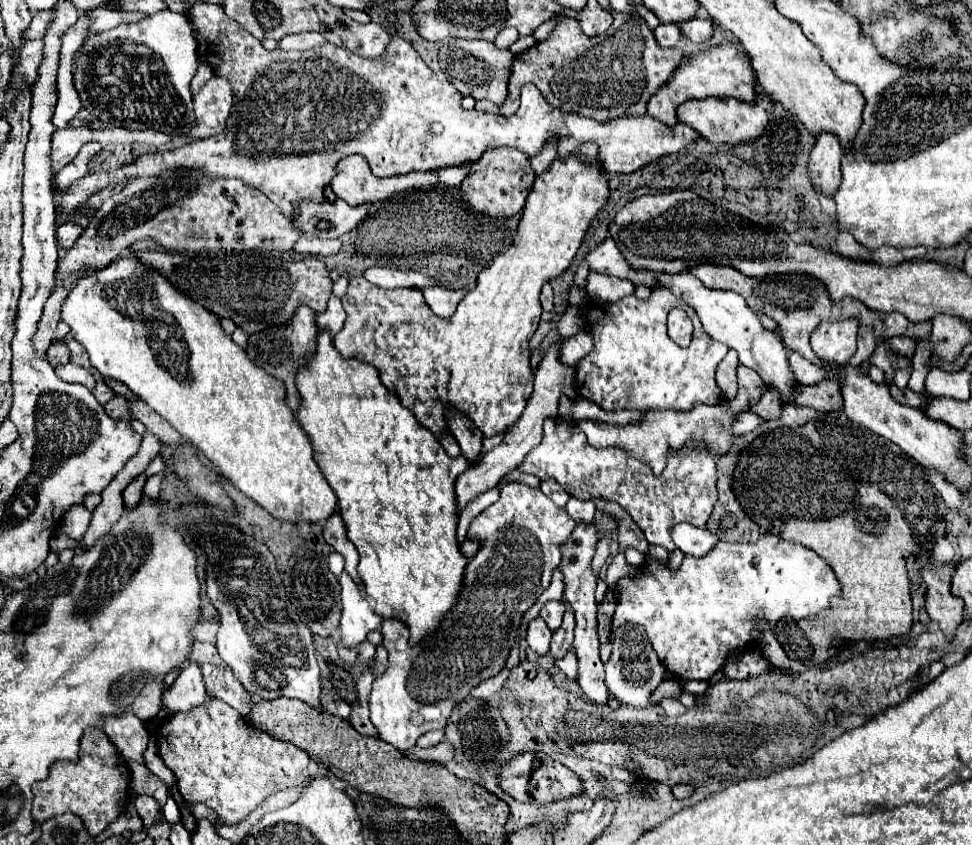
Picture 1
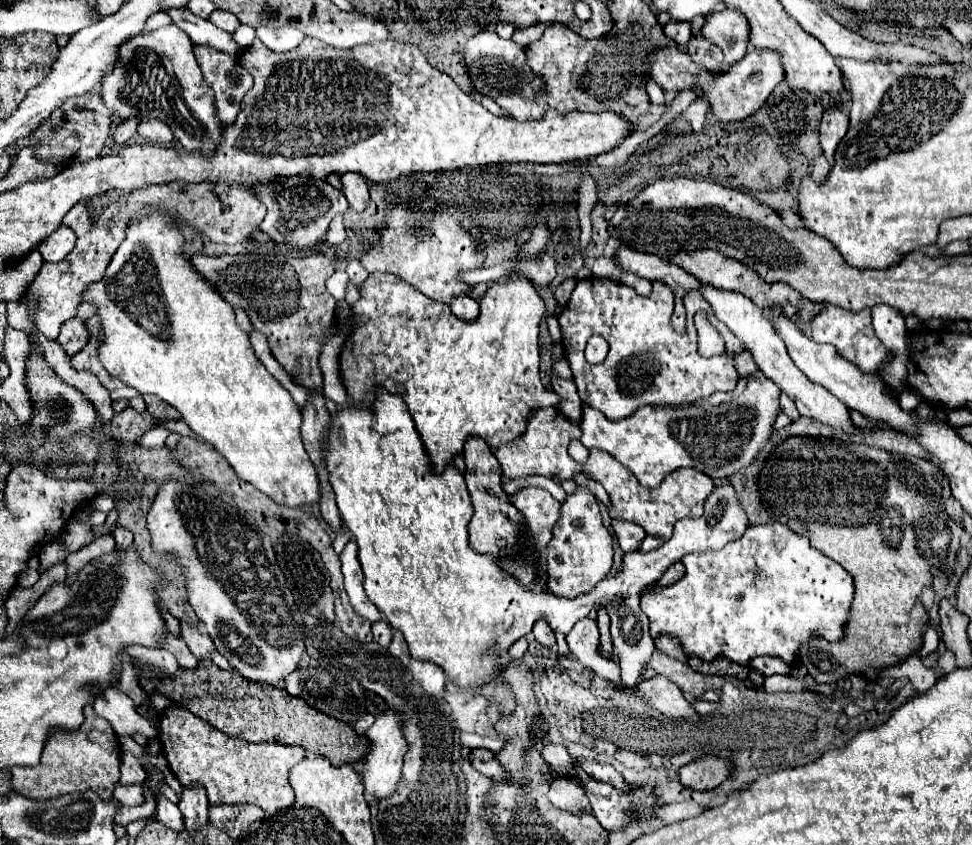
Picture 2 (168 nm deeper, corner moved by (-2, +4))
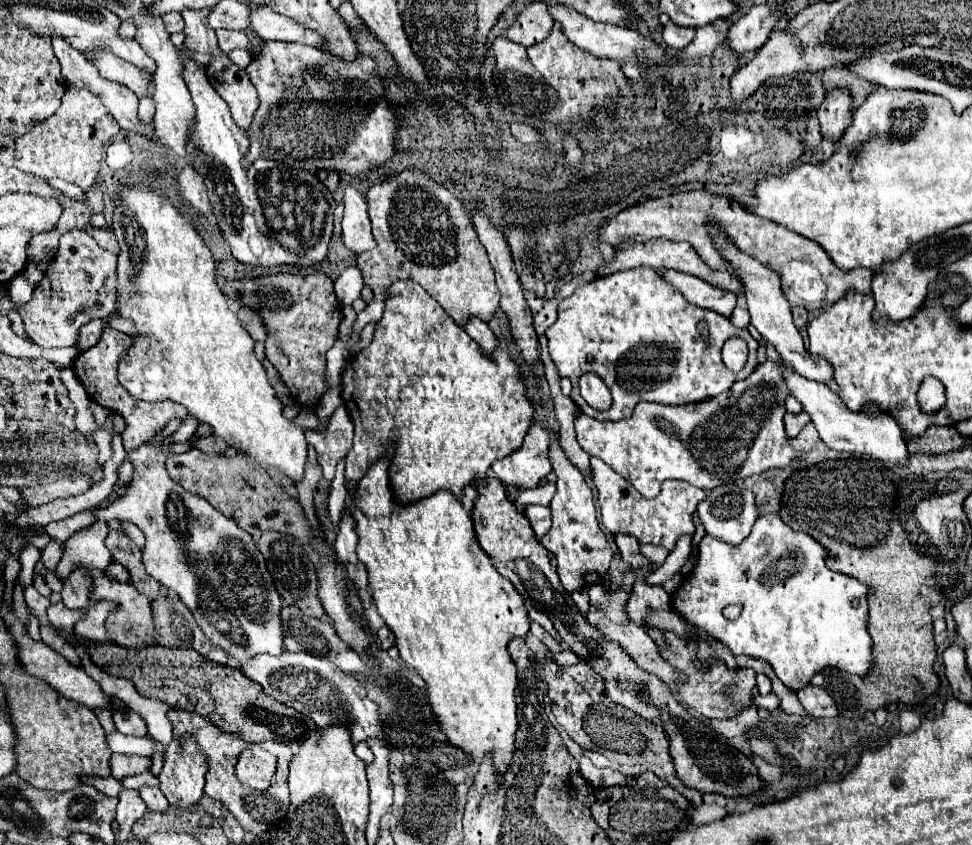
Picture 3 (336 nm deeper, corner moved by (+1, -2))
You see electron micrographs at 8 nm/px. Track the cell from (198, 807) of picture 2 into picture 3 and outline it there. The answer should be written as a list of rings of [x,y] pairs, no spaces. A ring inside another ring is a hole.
[[[173,739],[167,745],[159,781],[159,789],[173,807],[193,809],[199,803],[205,785],[205,757],[191,739]]]

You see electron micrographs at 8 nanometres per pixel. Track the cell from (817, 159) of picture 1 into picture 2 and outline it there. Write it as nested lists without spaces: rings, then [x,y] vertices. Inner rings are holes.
[[[830,107],[824,111],[820,121],[820,145],[828,159],[828,163],[834,163],[834,151],[840,143],[840,139],[848,131],[848,115],[840,107]]]

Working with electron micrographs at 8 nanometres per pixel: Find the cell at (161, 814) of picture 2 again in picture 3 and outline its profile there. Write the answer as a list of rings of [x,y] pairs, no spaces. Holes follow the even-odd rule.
[[[141,787],[139,789],[139,795],[141,799],[147,803],[147,807],[151,811],[157,811],[157,813],[165,813],[169,809],[169,801],[161,795],[159,787]]]

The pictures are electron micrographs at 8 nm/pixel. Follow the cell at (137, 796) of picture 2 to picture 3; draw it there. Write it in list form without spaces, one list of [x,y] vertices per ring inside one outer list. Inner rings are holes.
[[[89,777],[89,779],[83,779],[87,785],[93,785],[97,791],[105,793],[107,797],[119,797],[119,793],[123,791],[123,783],[113,779],[113,777]]]

